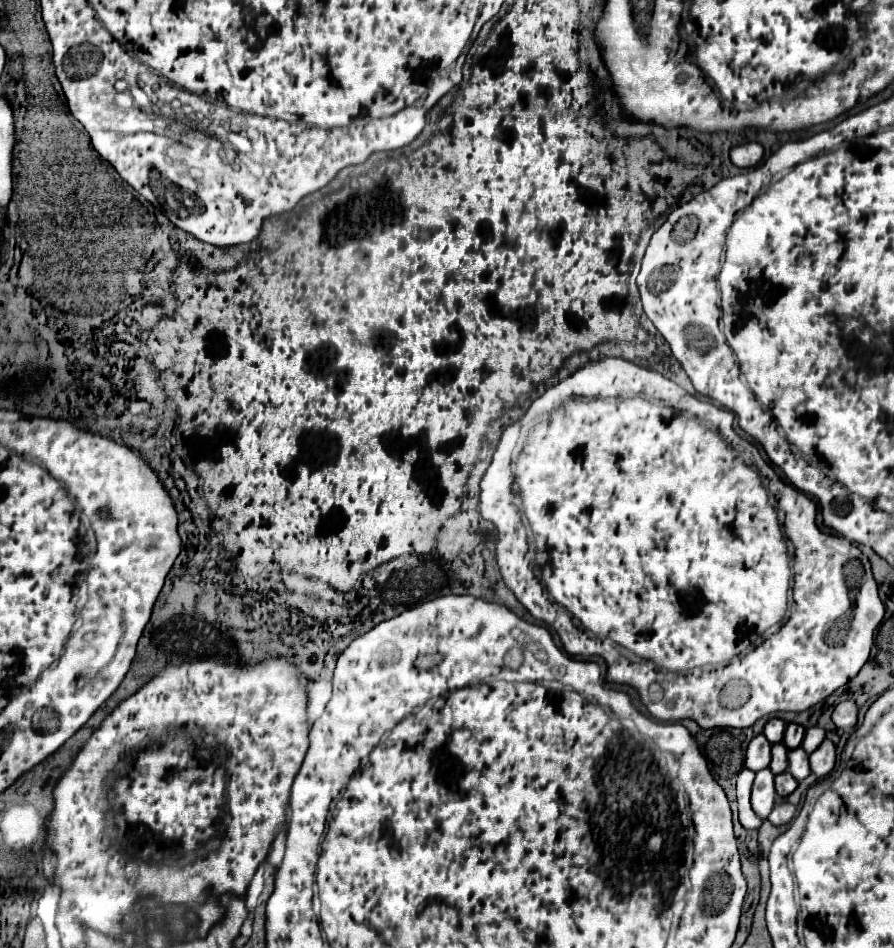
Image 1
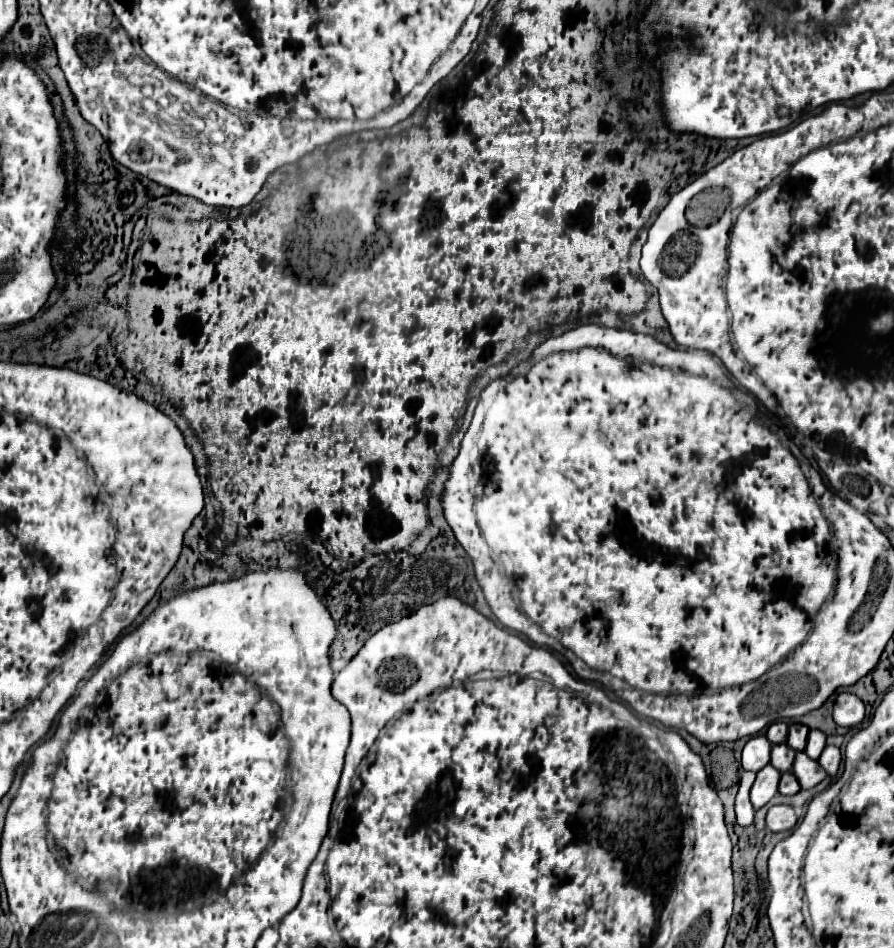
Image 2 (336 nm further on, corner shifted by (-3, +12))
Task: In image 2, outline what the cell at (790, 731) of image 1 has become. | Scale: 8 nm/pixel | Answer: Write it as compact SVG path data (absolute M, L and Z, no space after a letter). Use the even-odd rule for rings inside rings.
M791 724L789 726L789 736L787 736L787 746L801 752L805 750L805 744L807 744L807 734L809 734L809 728L803 726L803 724Z

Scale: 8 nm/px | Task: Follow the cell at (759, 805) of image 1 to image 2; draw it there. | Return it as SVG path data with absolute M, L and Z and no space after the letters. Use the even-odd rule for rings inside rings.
M767 764L763 770L757 772L757 780L751 788L751 804L755 810L765 806L775 794L779 786L779 770L775 770L771 764Z

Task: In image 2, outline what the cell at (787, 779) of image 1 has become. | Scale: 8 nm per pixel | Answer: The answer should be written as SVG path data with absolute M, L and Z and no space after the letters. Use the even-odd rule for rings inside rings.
M785 772L785 774L781 774L779 792L781 792L783 796L793 796L793 794L797 794L799 790L801 790L801 788L799 788L799 782L797 782L797 778L795 778L793 772Z

